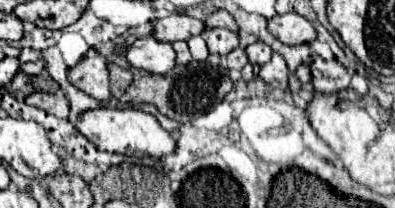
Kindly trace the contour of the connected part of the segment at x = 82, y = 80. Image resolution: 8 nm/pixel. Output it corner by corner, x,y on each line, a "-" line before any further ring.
97,52
93,56
85,56
75,68
69,68
67,80
81,92
91,98
105,102
109,98
109,74
107,60

